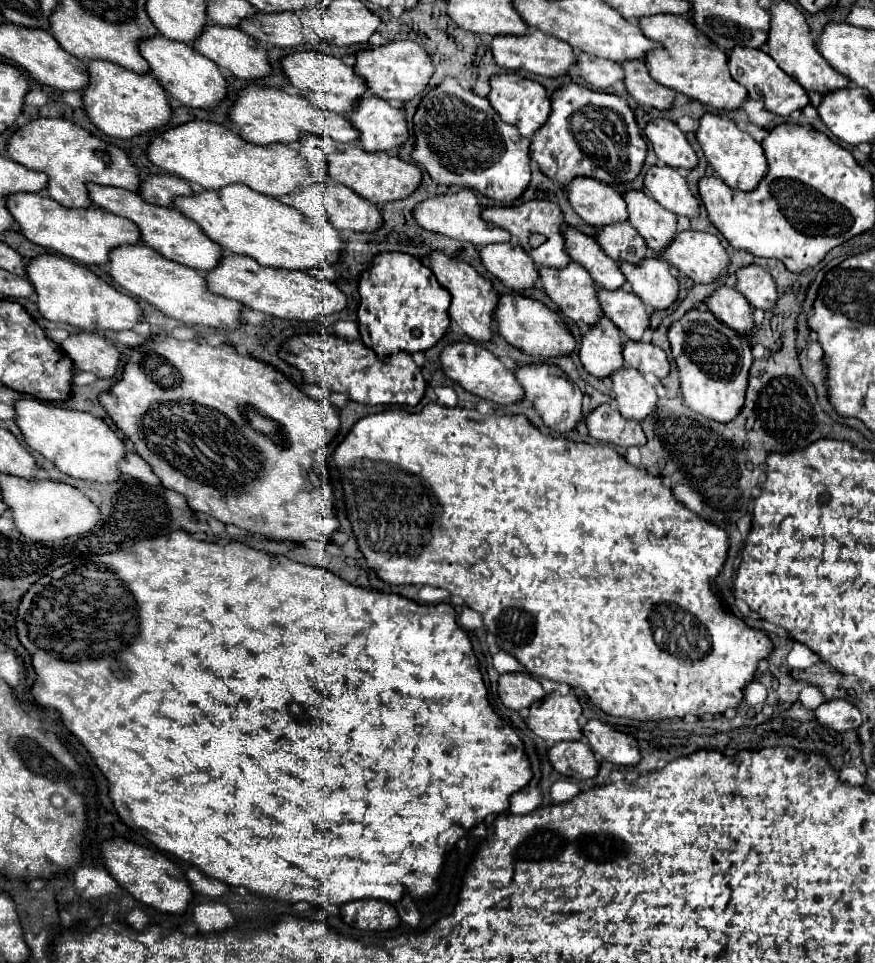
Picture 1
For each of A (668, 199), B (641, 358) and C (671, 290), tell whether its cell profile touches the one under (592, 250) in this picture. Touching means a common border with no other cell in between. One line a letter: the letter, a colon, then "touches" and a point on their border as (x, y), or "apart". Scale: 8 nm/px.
A: apart
B: apart
C: touches (622, 274)

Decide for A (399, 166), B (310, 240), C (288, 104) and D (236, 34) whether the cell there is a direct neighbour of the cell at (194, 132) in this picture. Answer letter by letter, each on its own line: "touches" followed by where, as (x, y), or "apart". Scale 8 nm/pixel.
A: touches (307, 162)
B: touches (242, 184)
C: touches (263, 144)
D: apart

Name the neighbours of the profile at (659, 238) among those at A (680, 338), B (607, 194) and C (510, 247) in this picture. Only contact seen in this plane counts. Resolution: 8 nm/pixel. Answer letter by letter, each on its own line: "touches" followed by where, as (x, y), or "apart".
A: apart
B: touches (626, 207)
C: apart

